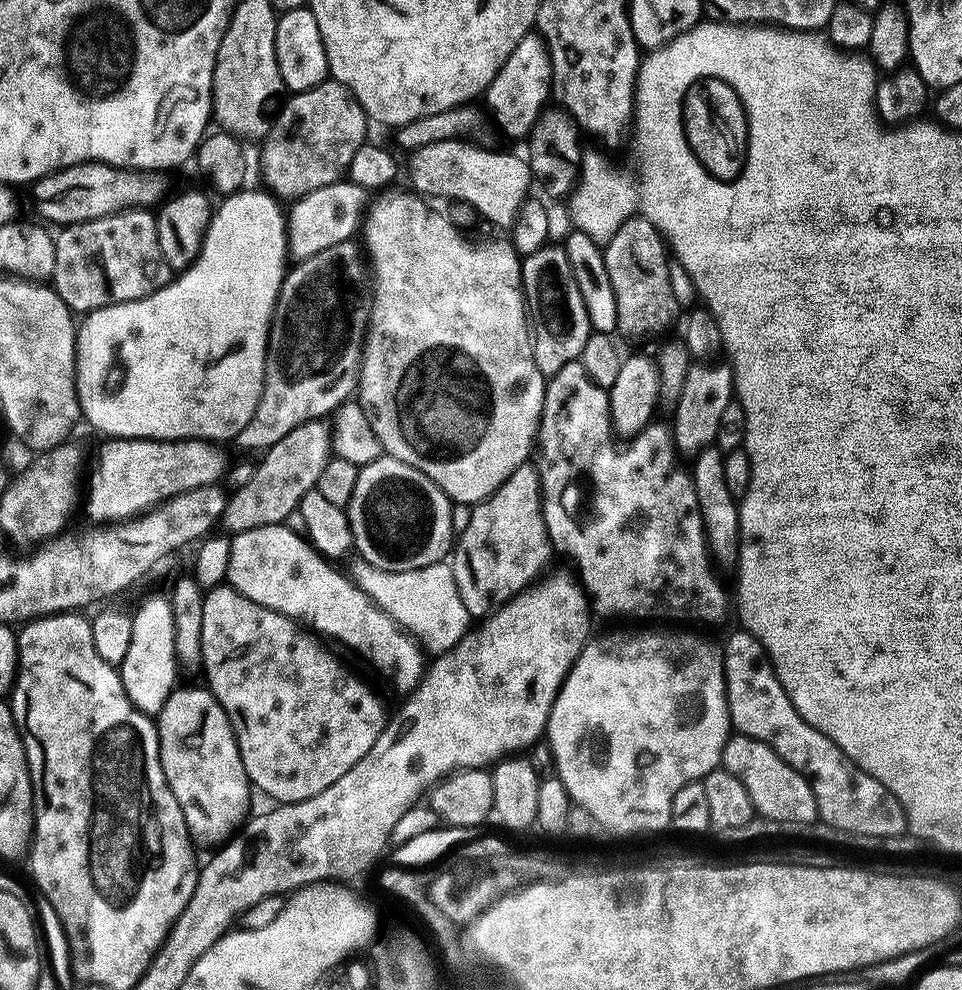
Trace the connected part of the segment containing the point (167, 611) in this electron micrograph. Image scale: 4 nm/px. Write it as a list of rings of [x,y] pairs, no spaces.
[[[164,599],[152,600],[149,604],[142,605],[134,612],[132,625],[134,638],[130,638],[130,650],[126,650],[126,658],[118,665],[120,681],[132,705],[147,716],[155,718],[160,715],[162,706],[178,684],[171,603]]]

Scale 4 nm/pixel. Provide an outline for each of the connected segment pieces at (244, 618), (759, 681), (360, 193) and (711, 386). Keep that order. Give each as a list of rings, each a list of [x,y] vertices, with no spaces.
[[[231,586],[210,588],[204,592],[204,605],[202,606],[202,658],[204,663],[202,672],[203,675],[208,675],[206,687],[230,718],[230,726],[236,735],[242,766],[246,770],[249,781],[255,787],[257,784],[277,805],[297,804],[306,798],[314,798],[314,794],[322,794],[322,790],[334,786],[334,782],[338,782],[338,778],[342,778],[342,774],[346,774],[346,770],[350,770],[350,766],[354,766],[354,762],[358,762],[366,754],[366,750],[370,750],[370,746],[374,746],[378,734],[386,723],[384,704],[372,693],[371,686],[366,681],[359,680],[319,639],[323,640],[319,635],[309,631],[307,627],[297,623],[293,617],[270,610],[258,602],[250,602],[250,598],[246,598]]]
[[[737,630],[728,641],[723,641],[722,651],[724,653],[724,689],[728,691],[728,719],[731,727],[739,735],[749,736],[758,742],[769,744],[778,754],[778,758],[794,766],[794,770],[798,770],[798,774],[806,778],[814,794],[817,817],[833,830],[848,833],[849,837],[873,835],[875,838],[889,838],[891,835],[905,835],[908,819],[904,817],[898,798],[894,798],[894,794],[890,794],[890,790],[886,790],[886,786],[882,786],[878,778],[870,778],[870,774],[866,774],[850,758],[846,758],[846,754],[842,754],[842,750],[838,750],[838,746],[834,746],[834,742],[830,742],[826,734],[814,730],[810,722],[800,717],[798,710],[794,710],[786,690],[782,690],[782,682],[778,682],[772,663],[768,661],[764,647],[758,643],[756,637],[743,630]]]
[[[337,182],[322,186],[310,194],[291,201],[286,212],[286,252],[293,261],[301,262],[319,251],[335,244],[342,244],[353,239],[352,227],[357,227],[361,215],[360,203],[366,196],[365,189],[351,182]]]
[[[706,362],[693,363],[686,374],[680,395],[675,399],[676,417],[670,423],[672,443],[675,444],[677,453],[684,455],[685,452],[692,458],[704,448],[715,445],[722,410],[726,410],[733,399],[732,369],[727,363],[720,362],[715,366]]]

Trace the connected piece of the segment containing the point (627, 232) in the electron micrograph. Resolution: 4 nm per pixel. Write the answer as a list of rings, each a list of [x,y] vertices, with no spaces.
[[[632,217],[621,221],[619,230],[614,233],[604,248],[604,261],[610,277],[610,284],[614,289],[617,303],[618,322],[617,331],[628,336],[642,336],[652,334],[668,327],[681,313],[680,303],[674,297],[674,290],[670,283],[670,258],[663,236],[657,228],[644,217]]]

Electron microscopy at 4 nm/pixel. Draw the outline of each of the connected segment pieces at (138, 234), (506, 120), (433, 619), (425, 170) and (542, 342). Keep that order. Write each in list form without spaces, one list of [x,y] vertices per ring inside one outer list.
[[[143,207],[61,227],[54,239],[56,269],[51,279],[65,306],[73,310],[141,300],[163,288],[170,279],[170,269],[162,258],[162,246],[158,246],[155,215]]]
[[[531,31],[525,34],[522,42],[518,42],[518,46],[514,46],[510,58],[506,58],[502,70],[498,70],[494,82],[488,87],[486,98],[494,104],[497,118],[506,127],[513,128],[520,138],[524,138],[549,103],[548,91],[553,91],[553,88],[548,42],[543,36]]]
[[[362,559],[355,563],[350,571],[352,583],[362,589],[395,624],[400,625],[425,653],[449,652],[470,630],[468,611],[466,606],[462,606],[454,574],[447,563],[405,572],[387,572],[378,566],[370,566],[370,562]]]
[[[453,138],[430,142],[415,149],[408,160],[411,187],[425,197],[449,196],[452,200],[461,200],[474,211],[481,212],[490,223],[504,230],[511,229],[520,205],[529,195],[528,187],[534,184],[527,159],[523,155],[515,156],[512,152],[491,152],[488,148],[479,148],[468,142],[464,138]]]
[[[545,246],[534,254],[523,257],[520,265],[520,282],[524,290],[526,311],[530,317],[530,335],[534,362],[544,377],[555,374],[566,362],[579,360],[593,330],[578,282],[570,270],[563,247]]]

